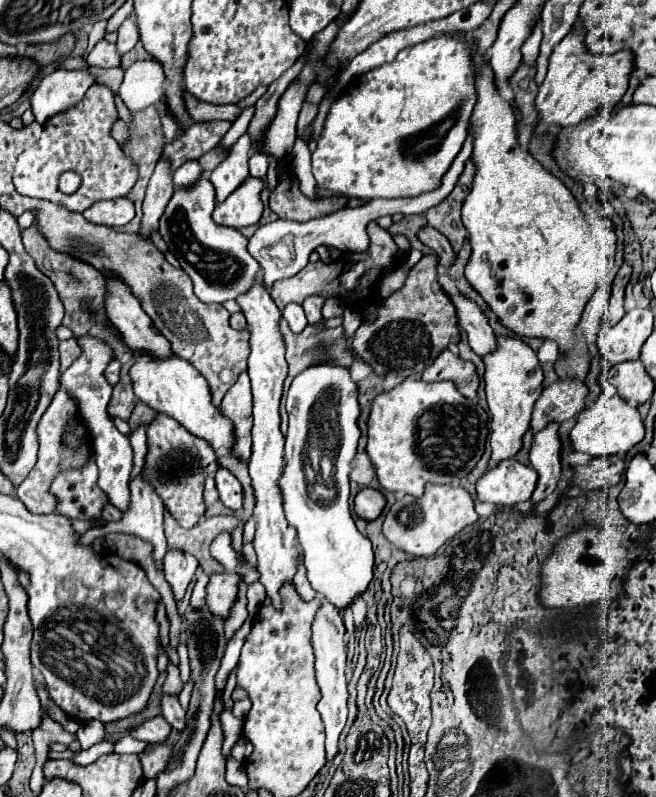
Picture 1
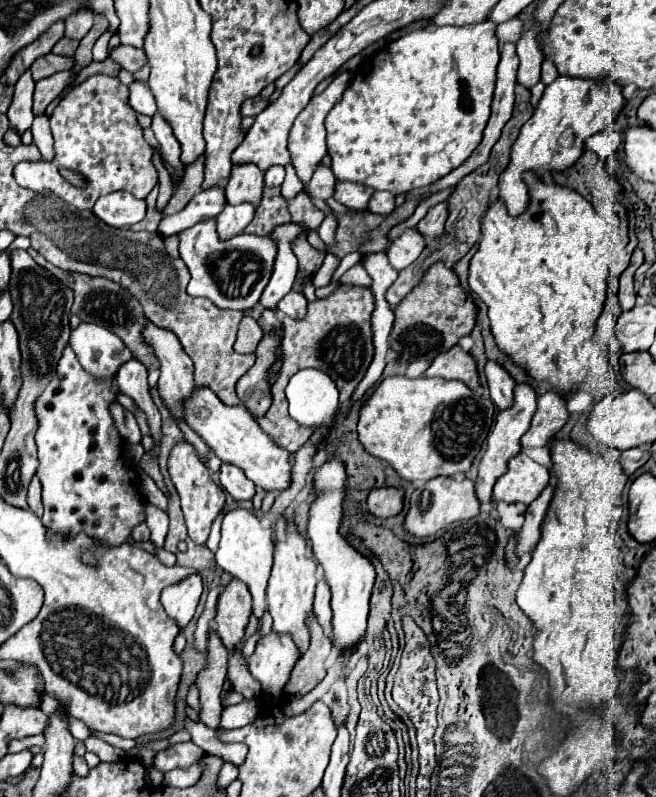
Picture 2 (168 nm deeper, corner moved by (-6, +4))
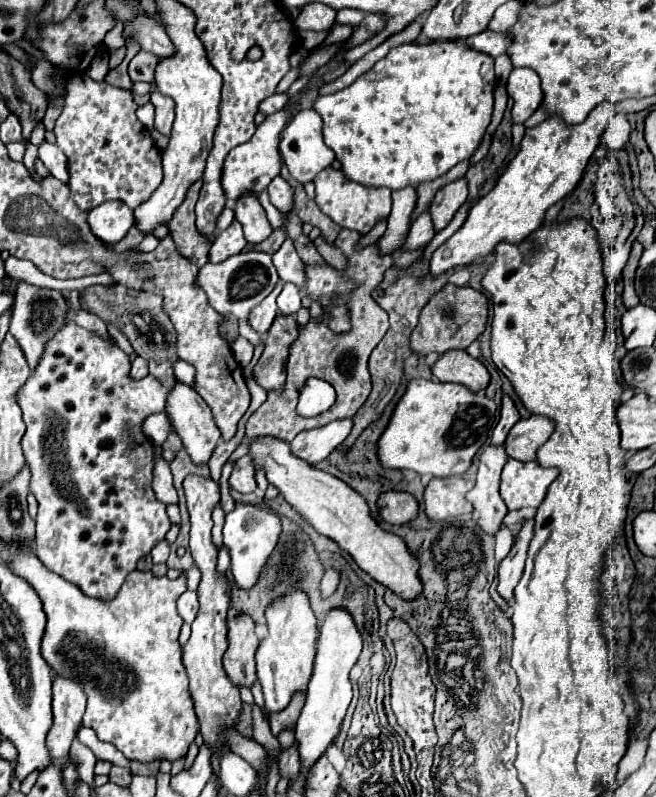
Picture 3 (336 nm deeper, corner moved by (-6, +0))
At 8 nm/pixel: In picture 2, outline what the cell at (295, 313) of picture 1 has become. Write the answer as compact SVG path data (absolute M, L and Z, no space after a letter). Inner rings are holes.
M291 291L289 295L285 295L285 297L279 301L277 309L279 309L281 313L293 317L293 319L301 319L301 317L305 317L305 313L307 313L307 299L305 299L305 295L299 293L299 291Z

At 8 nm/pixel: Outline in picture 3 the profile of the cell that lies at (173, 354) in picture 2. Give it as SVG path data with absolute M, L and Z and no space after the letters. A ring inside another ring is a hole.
M177 383L175 389L169 391L169 401L167 401L167 415L171 419L171 425L173 429L179 433L183 445L185 445L185 451L189 453L193 465L207 465L215 447L217 447L217 441L221 437L215 421L213 421L213 415L209 411L209 405L205 405L205 399L191 387L183 385L183 383Z

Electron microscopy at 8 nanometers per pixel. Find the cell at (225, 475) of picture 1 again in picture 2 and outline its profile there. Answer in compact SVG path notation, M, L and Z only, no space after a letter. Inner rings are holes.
M223 463L221 465L221 487L235 499L235 501L245 501L245 499L253 499L255 495L255 485L253 481L249 481L245 477L245 473L241 473L241 469L237 469L237 465L229 465Z

